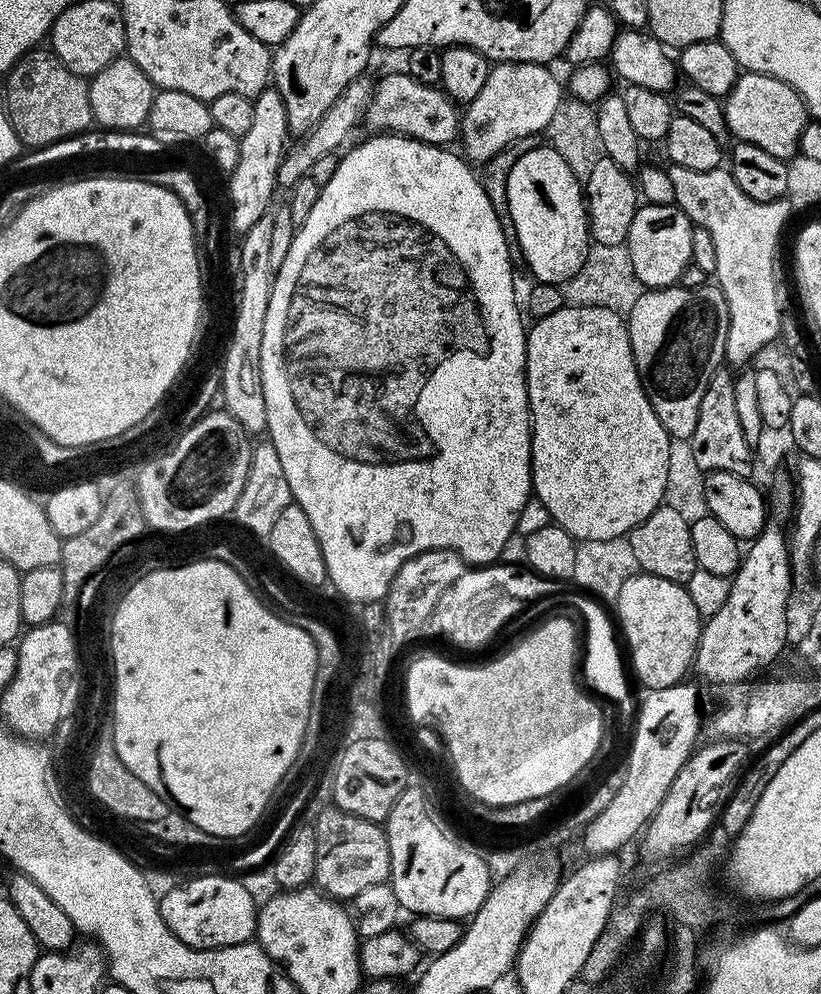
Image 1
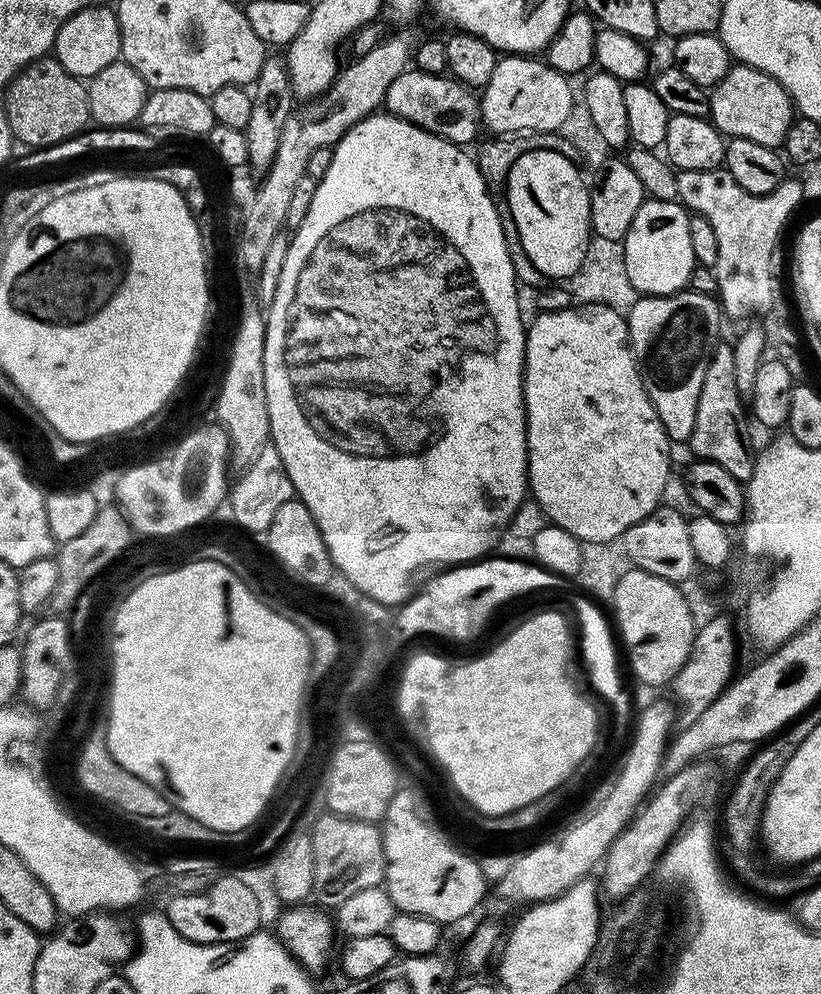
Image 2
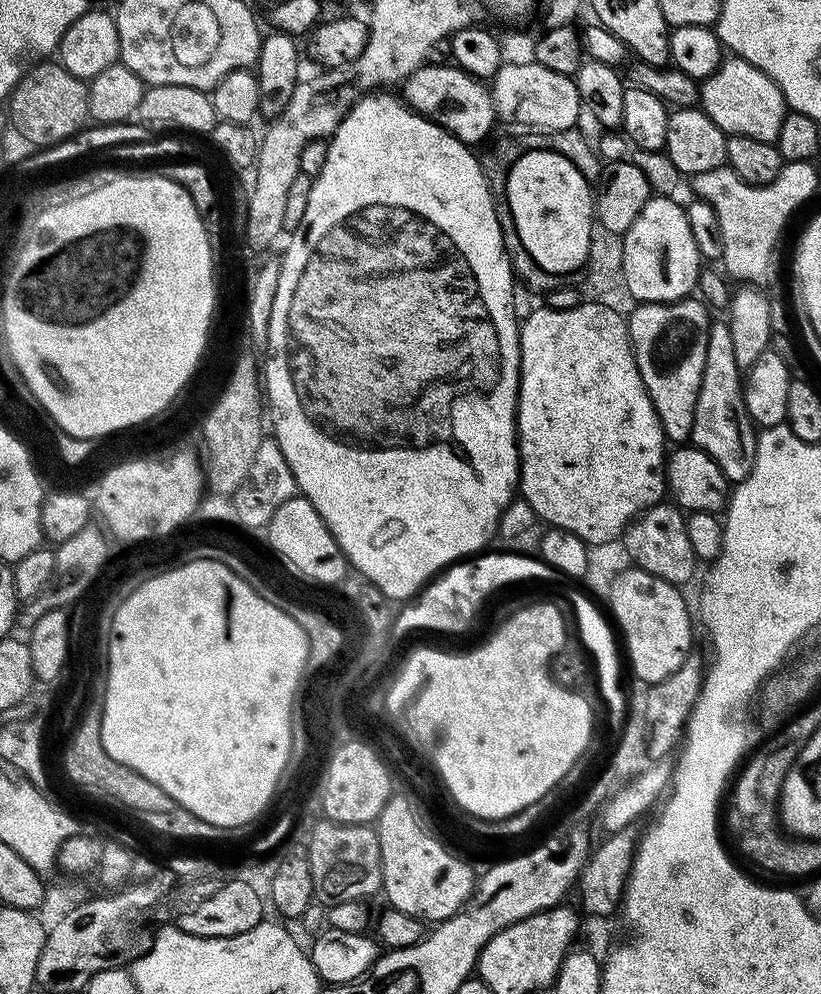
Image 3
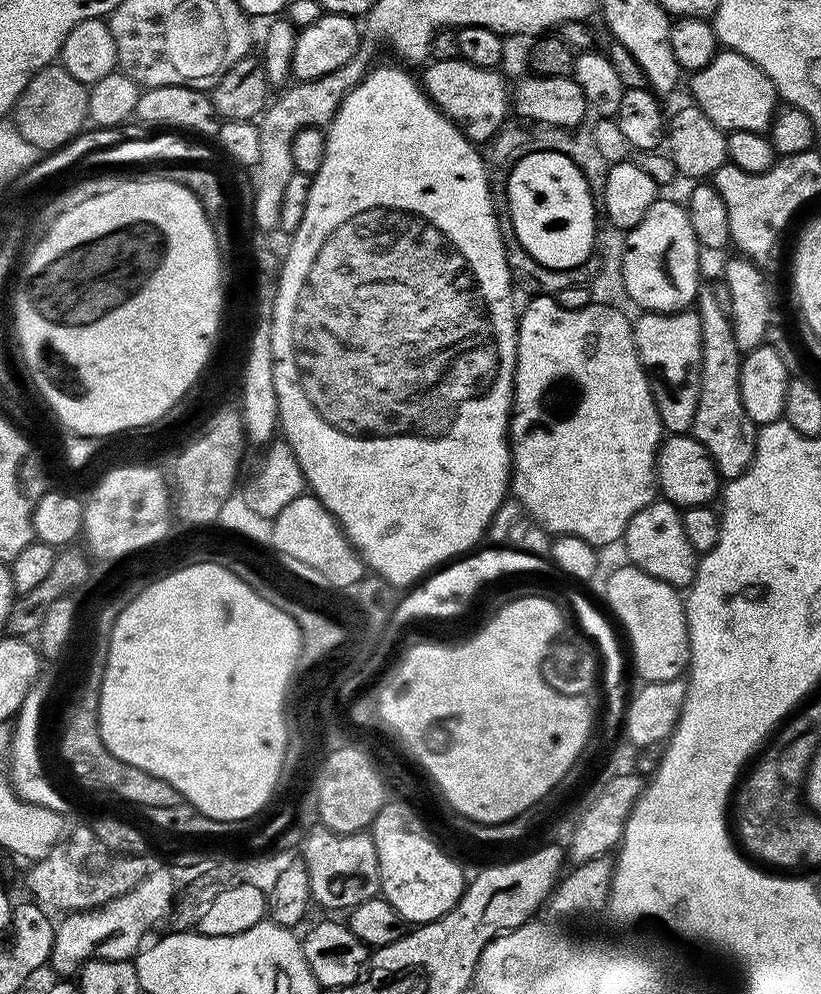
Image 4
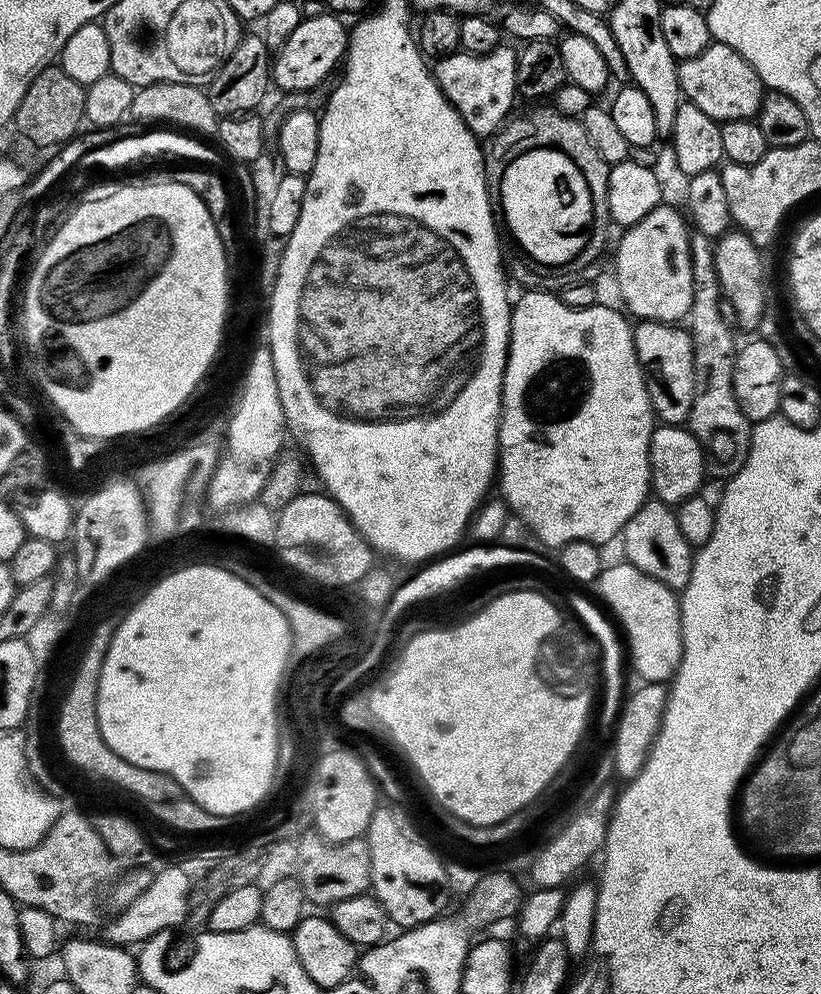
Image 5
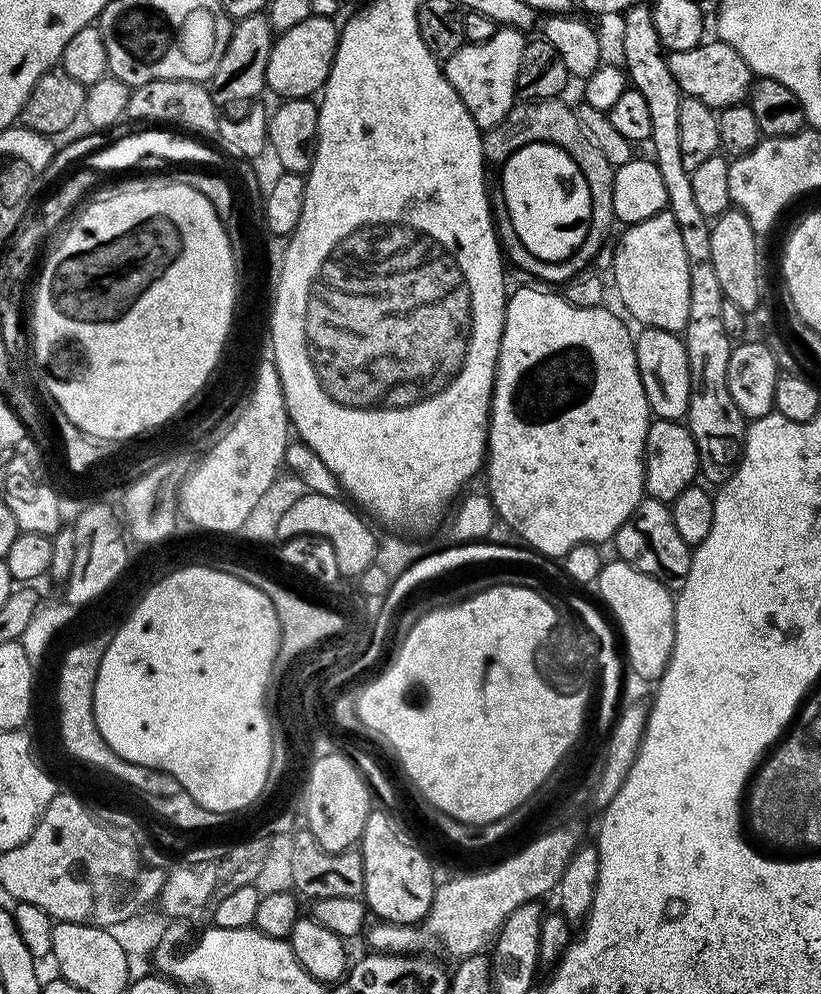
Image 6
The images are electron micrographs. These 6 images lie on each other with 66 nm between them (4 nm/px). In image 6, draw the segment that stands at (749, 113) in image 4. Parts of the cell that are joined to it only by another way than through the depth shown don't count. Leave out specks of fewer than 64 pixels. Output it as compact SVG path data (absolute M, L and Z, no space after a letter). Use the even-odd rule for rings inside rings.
M719 38L710 40L694 46L694 50L667 53L670 74L674 74L674 82L678 82L684 96L698 98L698 102L706 102L706 106L713 110L745 103L754 83L751 66L746 62L746 58L742 58L742 54L738 54L738 50L734 50L734 46Z

